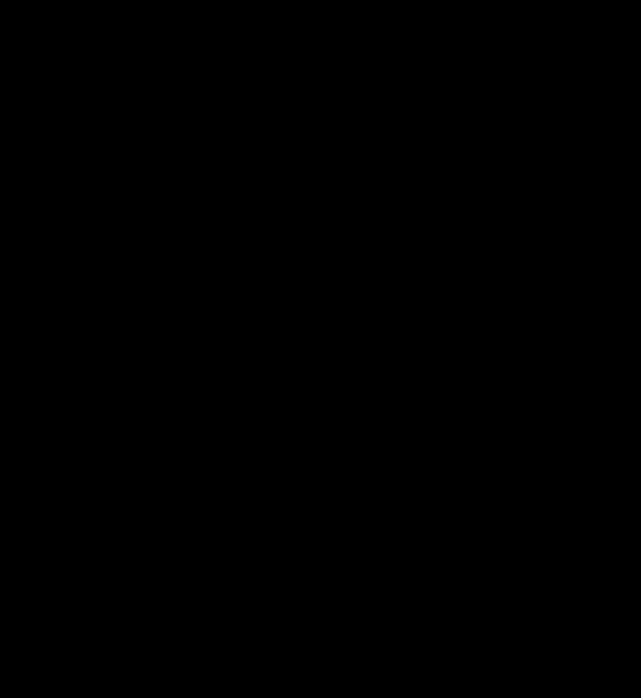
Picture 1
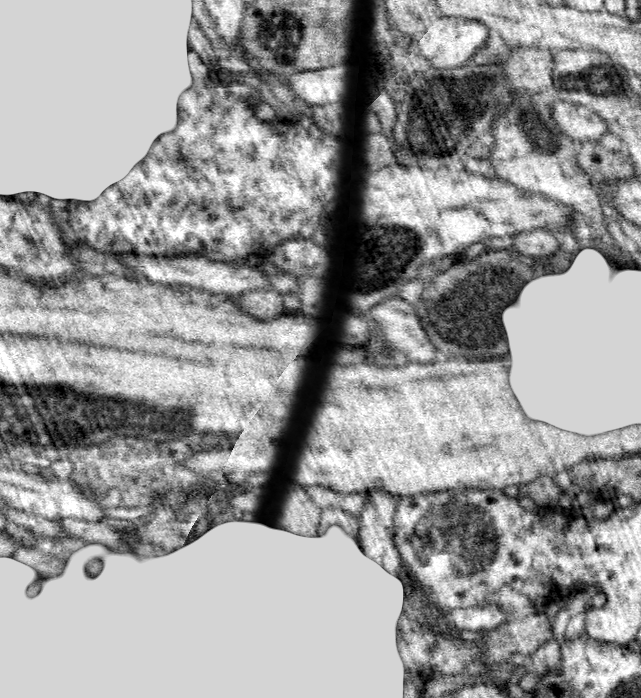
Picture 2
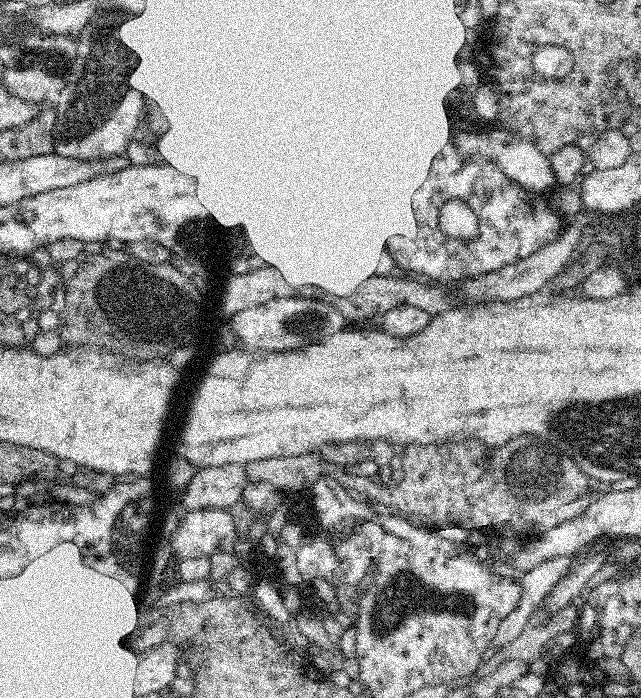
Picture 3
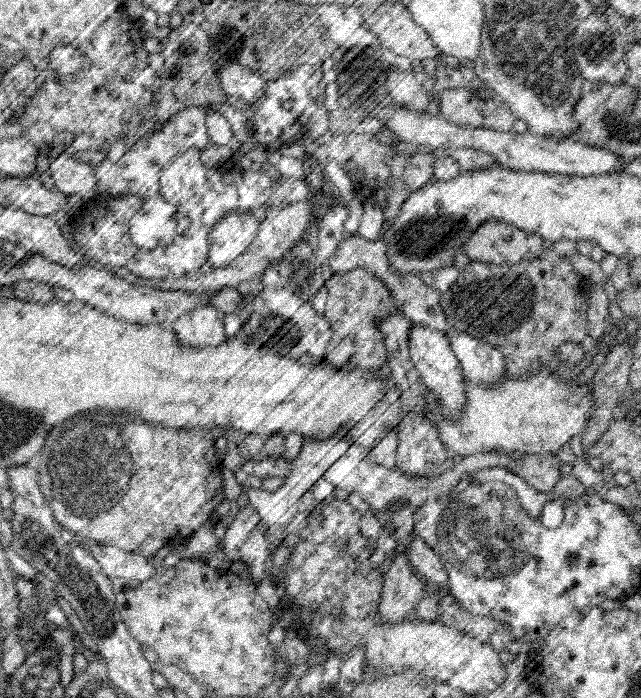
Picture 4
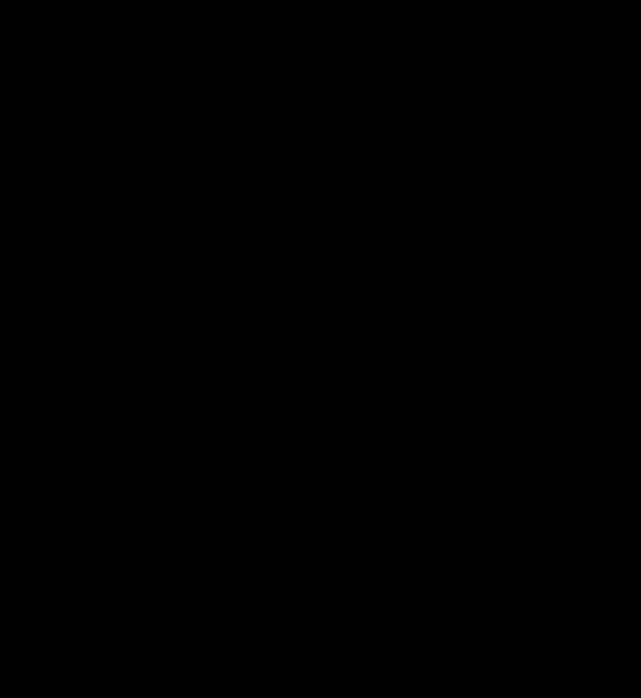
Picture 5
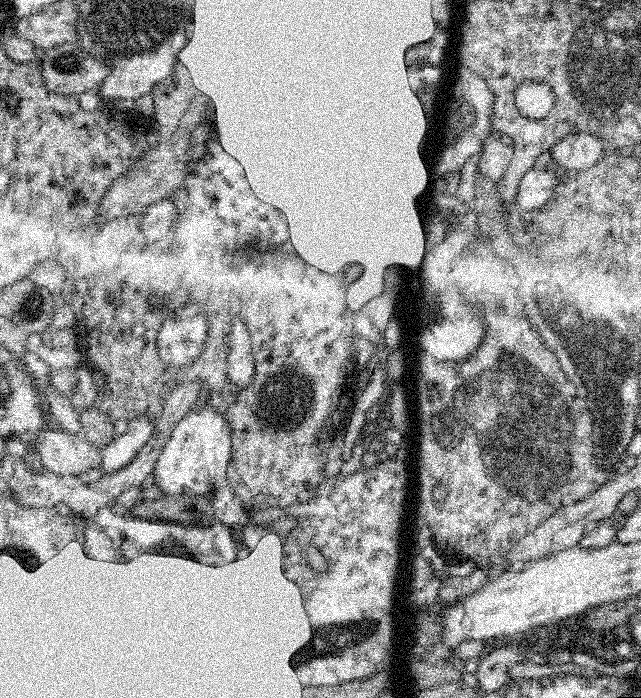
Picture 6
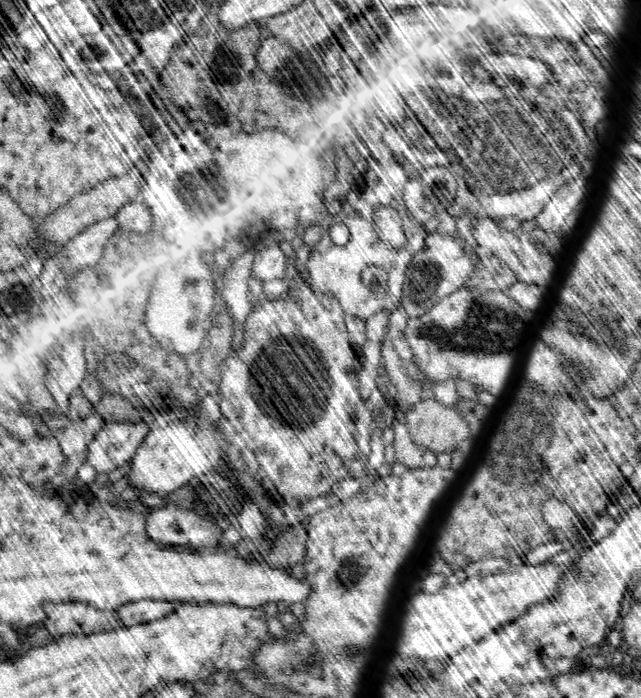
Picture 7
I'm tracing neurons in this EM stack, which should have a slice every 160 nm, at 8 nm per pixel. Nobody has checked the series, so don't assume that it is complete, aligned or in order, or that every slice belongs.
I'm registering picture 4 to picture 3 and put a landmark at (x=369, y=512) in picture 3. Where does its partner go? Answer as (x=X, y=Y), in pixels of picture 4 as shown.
(x=243, y=511)

